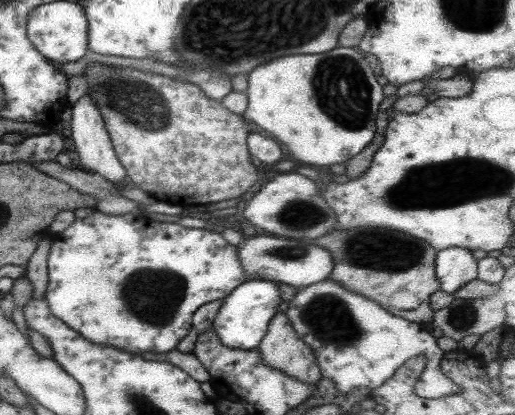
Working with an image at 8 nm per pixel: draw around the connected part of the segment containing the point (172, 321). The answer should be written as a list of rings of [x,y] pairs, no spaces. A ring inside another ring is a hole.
[[[95,210],[91,216],[76,218],[67,229],[52,235],[53,245],[48,257],[49,285],[45,297],[46,301],[49,301],[51,314],[54,317],[59,317],[60,321],[65,321],[70,329],[73,329],[76,333],[81,333],[81,336],[91,343],[111,345],[111,347],[123,349],[127,353],[137,353],[137,355],[141,355],[143,351],[151,351],[151,349],[157,351],[157,353],[167,353],[175,350],[177,344],[188,335],[192,329],[193,315],[201,306],[211,303],[211,301],[223,300],[233,289],[246,282],[248,276],[239,263],[237,246],[229,244],[220,233],[211,233],[211,231],[205,231],[205,229],[187,229],[187,227],[181,227],[181,225],[175,225],[175,223],[163,223],[161,225],[157,221],[151,221],[151,223],[147,221],[147,225],[145,225],[143,217],[139,217],[141,219],[139,221],[133,215],[135,213],[125,214],[123,217],[109,217],[109,215],[103,215],[103,213]]]

